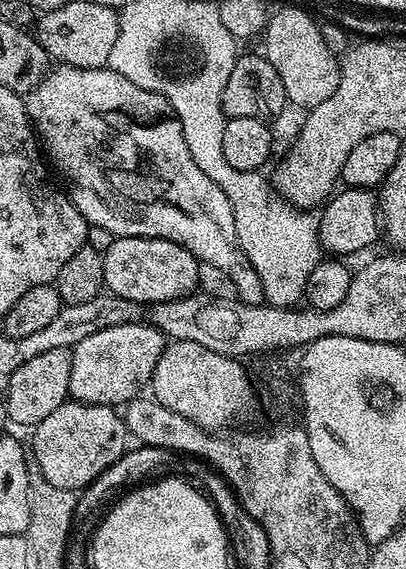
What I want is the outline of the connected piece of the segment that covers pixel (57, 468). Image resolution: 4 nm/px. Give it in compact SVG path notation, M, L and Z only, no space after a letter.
M75 400L66 401L50 412L50 416L39 422L31 434L30 454L36 458L43 476L50 484L73 492L84 490L115 464L130 442L123 417L113 407L91 406Z

